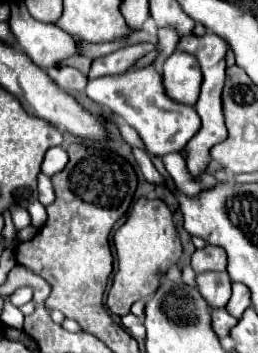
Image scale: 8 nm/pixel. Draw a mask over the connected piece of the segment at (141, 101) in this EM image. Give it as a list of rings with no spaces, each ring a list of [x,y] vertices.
[[[143,67],[143,69],[129,71],[125,75],[93,79],[87,83],[85,93],[89,99],[99,103],[101,107],[111,109],[113,113],[123,117],[133,129],[137,129],[139,137],[145,143],[147,153],[153,157],[179,153],[201,127],[199,115],[195,113],[193,107],[167,99],[161,85],[161,73],[155,67]]]

